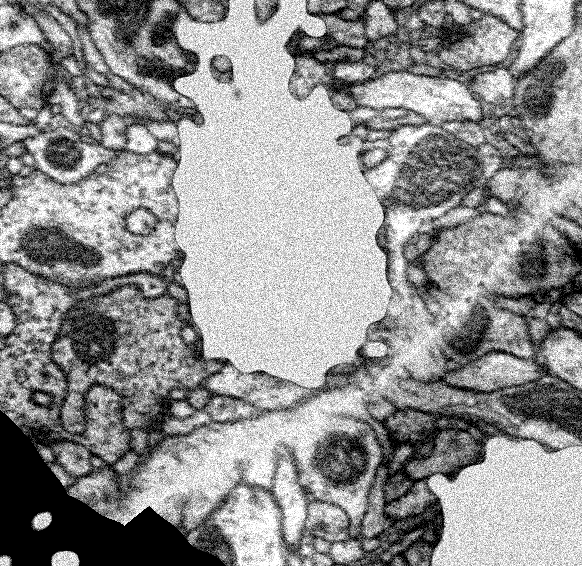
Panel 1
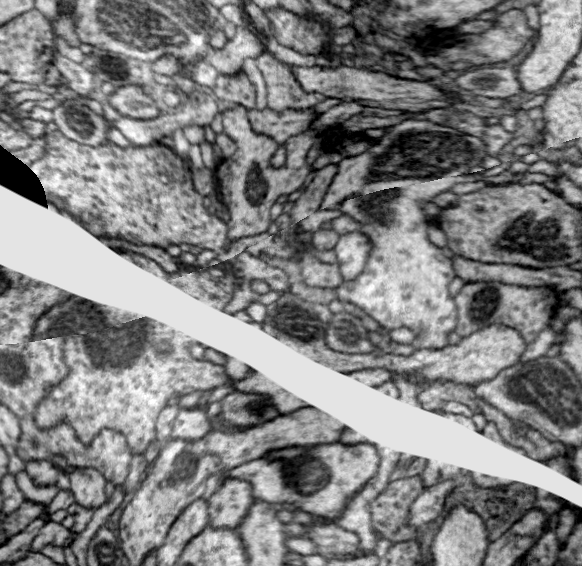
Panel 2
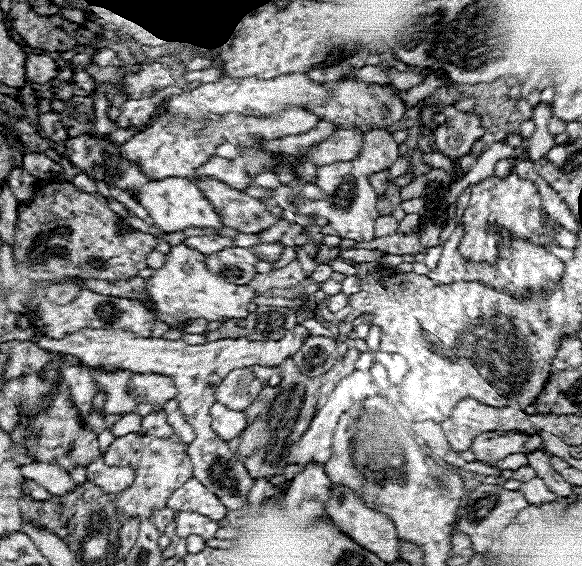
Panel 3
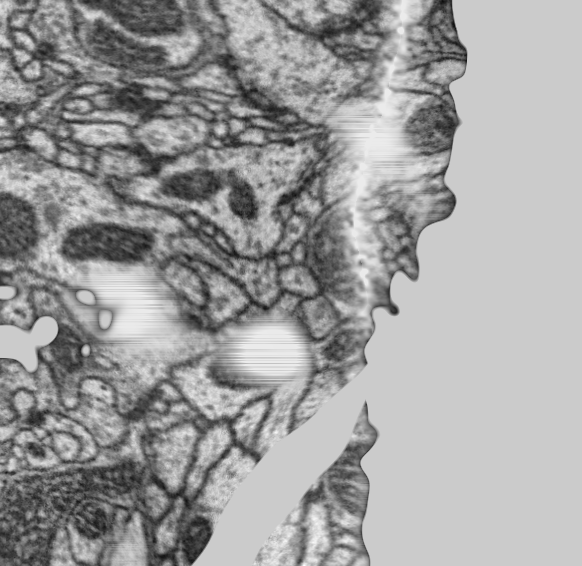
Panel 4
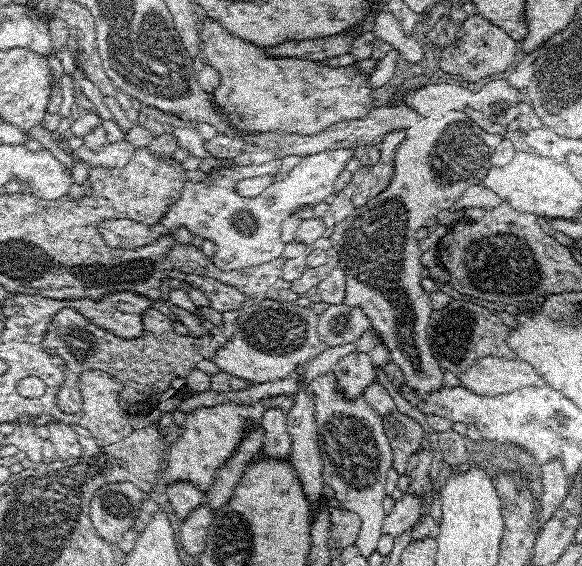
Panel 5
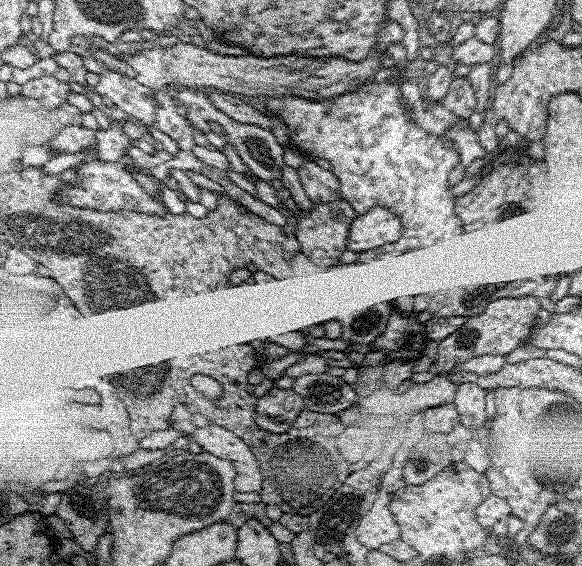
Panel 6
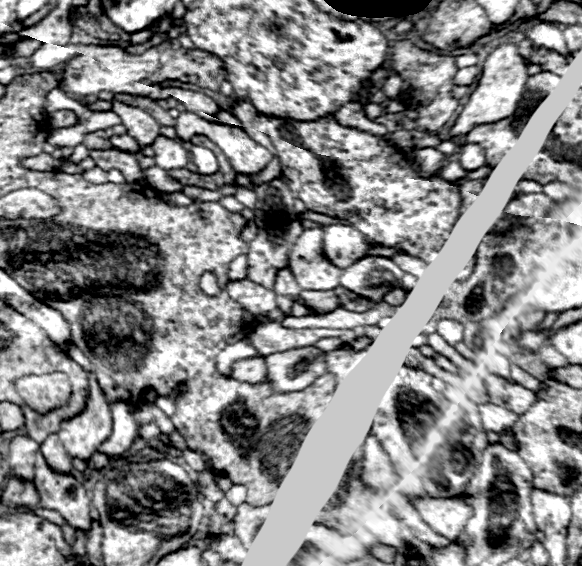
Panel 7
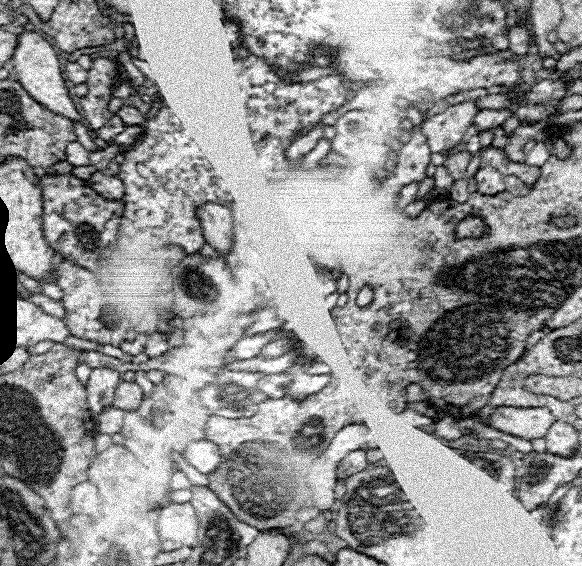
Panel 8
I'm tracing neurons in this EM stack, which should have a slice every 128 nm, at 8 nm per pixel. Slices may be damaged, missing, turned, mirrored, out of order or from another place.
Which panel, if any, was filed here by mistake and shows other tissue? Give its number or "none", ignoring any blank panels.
none

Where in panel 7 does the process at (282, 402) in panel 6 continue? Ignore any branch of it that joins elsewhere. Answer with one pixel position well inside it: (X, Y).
(271, 338)

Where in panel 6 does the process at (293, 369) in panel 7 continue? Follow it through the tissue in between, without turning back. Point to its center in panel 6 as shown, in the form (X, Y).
(327, 395)

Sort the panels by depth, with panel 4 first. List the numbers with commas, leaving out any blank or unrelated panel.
4, 5, 1, 2, 3, 6, 8, 7

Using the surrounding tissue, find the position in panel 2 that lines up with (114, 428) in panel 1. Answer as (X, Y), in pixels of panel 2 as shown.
(122, 445)

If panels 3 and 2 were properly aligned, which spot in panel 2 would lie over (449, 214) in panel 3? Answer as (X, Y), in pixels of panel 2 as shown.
(154, 181)

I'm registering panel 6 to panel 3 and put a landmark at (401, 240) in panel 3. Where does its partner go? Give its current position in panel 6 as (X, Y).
(203, 187)

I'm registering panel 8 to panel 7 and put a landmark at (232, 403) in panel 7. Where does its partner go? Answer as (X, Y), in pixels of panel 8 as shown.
(318, 422)

